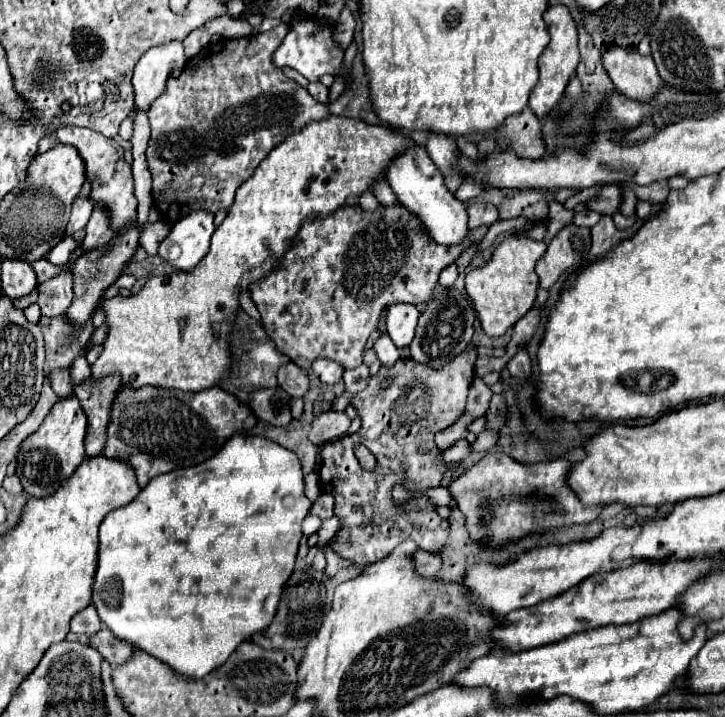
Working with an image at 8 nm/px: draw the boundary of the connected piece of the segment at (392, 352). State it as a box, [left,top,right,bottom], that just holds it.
[373,335,399,367]

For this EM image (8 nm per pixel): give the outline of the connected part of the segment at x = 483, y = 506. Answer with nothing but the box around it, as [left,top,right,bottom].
[449,453,601,547]

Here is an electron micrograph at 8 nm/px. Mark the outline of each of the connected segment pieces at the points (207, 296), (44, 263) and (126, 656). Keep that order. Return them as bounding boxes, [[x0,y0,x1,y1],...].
[[91,115,413,393],[33,259,63,283],[89,627,133,665]]

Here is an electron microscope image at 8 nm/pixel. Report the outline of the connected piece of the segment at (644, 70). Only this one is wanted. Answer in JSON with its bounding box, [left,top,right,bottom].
[603,49,663,103]

